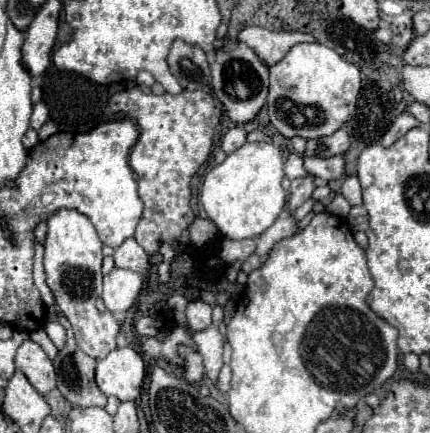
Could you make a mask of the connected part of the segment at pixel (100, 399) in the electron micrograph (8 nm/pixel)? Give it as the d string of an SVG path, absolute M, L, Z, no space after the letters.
M68 328L68 342L54 358L56 368L56 386L62 396L74 406L106 406L106 394L100 392L94 380L96 360L86 356L74 340L72 330Z

